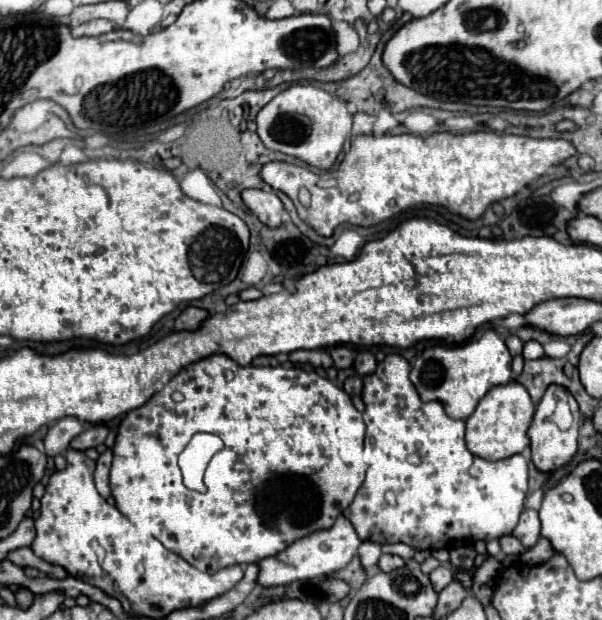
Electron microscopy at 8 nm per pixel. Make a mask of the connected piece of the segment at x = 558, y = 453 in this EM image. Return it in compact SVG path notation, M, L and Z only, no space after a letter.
M549 386L545 396L541 398L537 412L533 416L529 438L531 438L531 460L539 472L555 472L565 466L577 452L577 430L581 424L581 414L577 402L573 398L573 416L575 422L569 430L559 430L553 422L545 420L553 412L553 390L557 386Z

